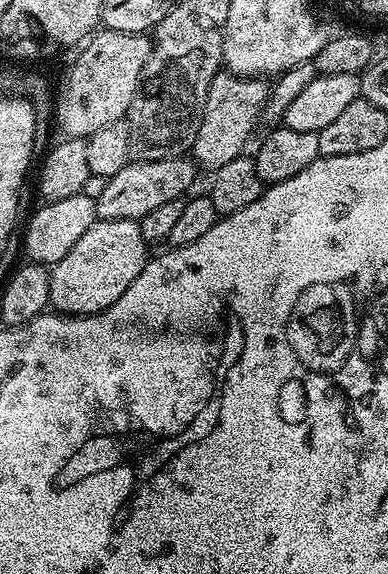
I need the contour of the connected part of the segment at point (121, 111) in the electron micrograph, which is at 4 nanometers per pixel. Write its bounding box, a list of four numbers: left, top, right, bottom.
[52,29,151,140]

